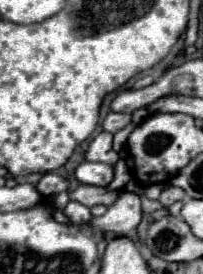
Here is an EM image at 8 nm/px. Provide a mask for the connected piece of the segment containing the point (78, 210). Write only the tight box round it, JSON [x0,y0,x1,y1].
[63,201,93,225]

